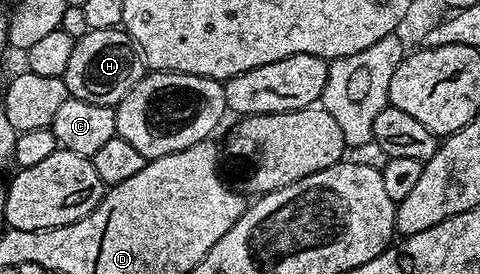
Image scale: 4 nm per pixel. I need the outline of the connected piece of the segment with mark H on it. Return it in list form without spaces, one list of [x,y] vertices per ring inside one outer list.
[[[123,27],[88,28],[85,33],[77,39],[70,66],[66,66],[62,77],[68,95],[73,100],[115,106],[146,75],[144,57]]]

